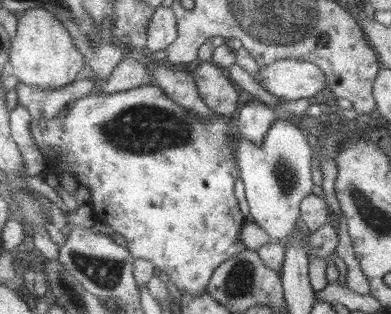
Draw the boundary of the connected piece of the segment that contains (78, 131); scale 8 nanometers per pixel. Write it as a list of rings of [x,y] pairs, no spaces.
[[[147,82],[142,87],[132,88],[126,91],[119,91],[118,93],[109,93],[106,95],[93,95],[90,97],[82,97],[76,99],[76,101],[70,103],[67,106],[67,110],[65,110],[64,108],[54,118],[51,118],[50,120],[32,119],[30,121],[29,127],[33,141],[35,142],[35,144],[37,144],[37,147],[40,150],[42,150],[42,154],[47,159],[48,173],[57,175],[58,179],[60,180],[61,172],[67,172],[67,170],[69,170],[69,172],[71,172],[71,175],[75,178],[75,180],[77,180],[77,184],[79,186],[85,186],[89,190],[89,193],[91,194],[90,206],[95,221],[108,224],[108,226],[111,226],[115,232],[118,232],[118,234],[124,236],[124,238],[126,239],[126,248],[129,249],[130,254],[133,256],[133,258],[143,258],[144,260],[149,260],[155,266],[158,272],[161,271],[166,272],[166,274],[168,274],[169,276],[169,280],[173,282],[173,284],[177,287],[177,291],[179,291],[181,294],[188,294],[188,296],[200,296],[200,294],[206,294],[206,287],[209,284],[209,278],[211,277],[211,274],[215,271],[215,268],[217,266],[220,266],[222,262],[224,262],[227,258],[233,257],[234,255],[237,255],[241,250],[246,249],[244,241],[240,238],[239,235],[241,233],[241,228],[243,222],[245,221],[245,217],[243,217],[242,213],[240,212],[240,209],[238,207],[238,201],[236,199],[236,196],[234,195],[234,183],[239,177],[239,170],[237,169],[236,166],[235,151],[234,151],[236,140],[230,143],[230,136],[228,136],[228,134],[226,133],[226,130],[228,130],[228,121],[226,120],[222,121],[224,117],[227,118],[228,116],[223,116],[222,114],[213,114],[212,112],[209,118],[199,118],[199,116],[196,116],[193,112],[190,112],[189,110],[182,108],[179,104],[176,104],[170,97],[168,97],[168,95],[166,95],[166,92],[164,92],[162,89],[156,86],[156,84]]]

